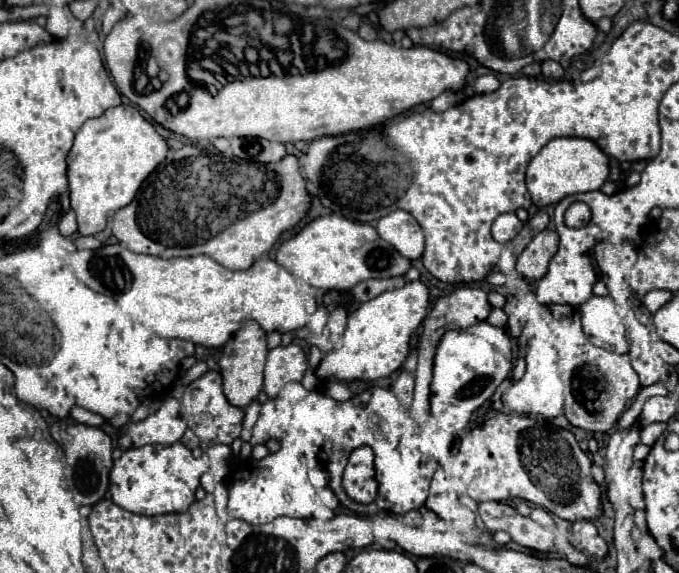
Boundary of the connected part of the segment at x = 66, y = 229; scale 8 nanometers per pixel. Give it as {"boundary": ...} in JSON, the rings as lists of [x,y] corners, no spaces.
{"boundary":[[[69,210],[69,212],[61,218],[59,230],[61,230],[63,236],[73,236],[73,234],[77,232],[77,220],[75,220],[75,212],[73,212],[73,210]]]}

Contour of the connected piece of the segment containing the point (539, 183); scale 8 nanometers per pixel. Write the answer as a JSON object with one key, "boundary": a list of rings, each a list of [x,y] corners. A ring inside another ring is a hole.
{"boundary":[[[553,138],[549,144],[541,148],[541,152],[527,166],[527,190],[533,198],[533,204],[545,208],[549,204],[557,204],[569,194],[575,192],[591,192],[601,190],[609,176],[609,158],[607,154],[587,138]]]}

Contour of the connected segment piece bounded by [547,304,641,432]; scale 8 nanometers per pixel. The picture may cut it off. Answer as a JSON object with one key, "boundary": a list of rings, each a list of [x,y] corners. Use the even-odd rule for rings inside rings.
{"boundary":[[[547,306],[549,334],[547,342],[559,354],[559,376],[565,384],[565,416],[567,420],[589,432],[607,432],[611,430],[619,414],[627,404],[637,396],[641,384],[639,376],[633,370],[627,354],[615,354],[603,348],[597,348],[581,330],[581,314],[575,306]]]}

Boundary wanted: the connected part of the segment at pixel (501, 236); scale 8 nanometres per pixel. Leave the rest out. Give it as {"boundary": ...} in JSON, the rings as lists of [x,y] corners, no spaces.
{"boundary":[[[509,212],[509,214],[501,214],[495,218],[495,222],[491,226],[491,234],[497,242],[505,244],[511,238],[515,238],[521,228],[523,228],[523,222],[513,212]]]}

